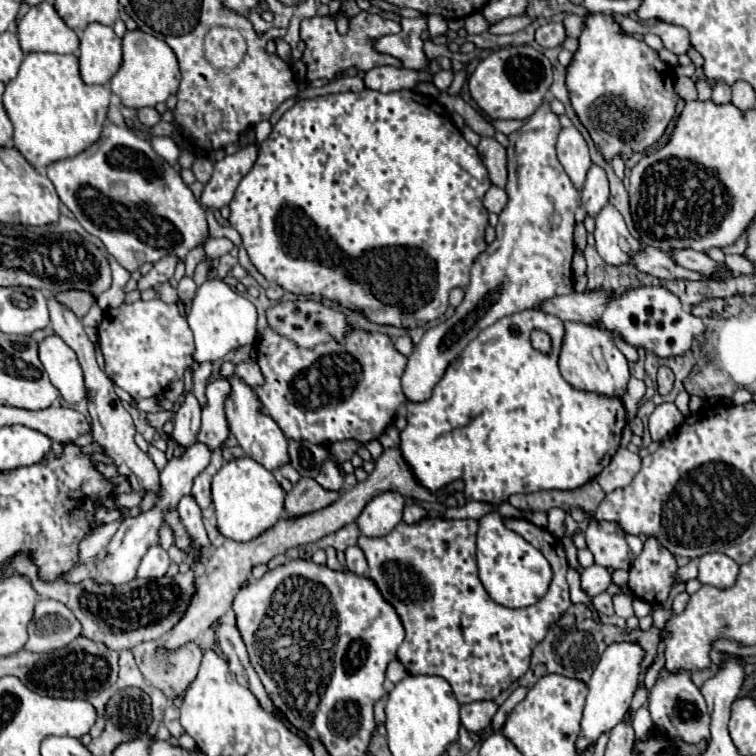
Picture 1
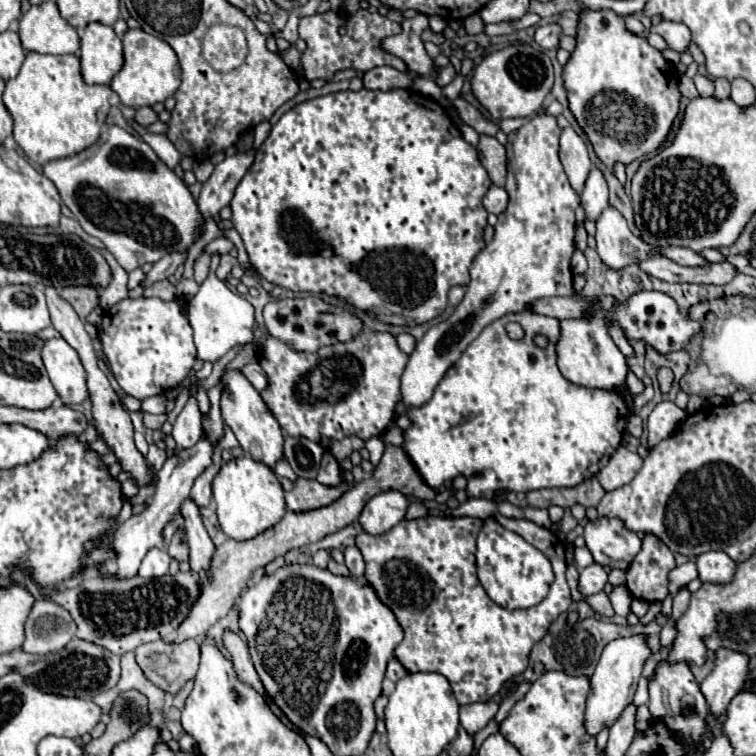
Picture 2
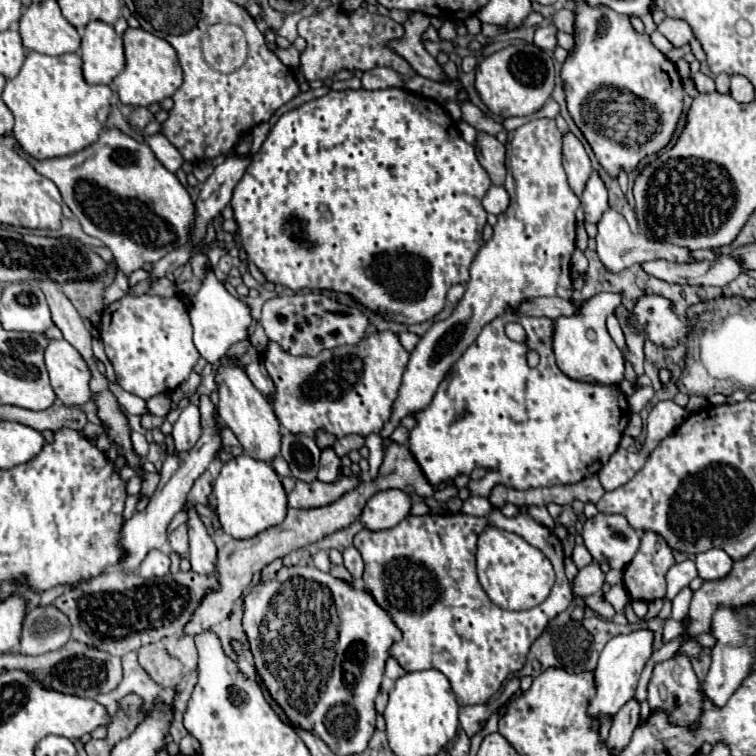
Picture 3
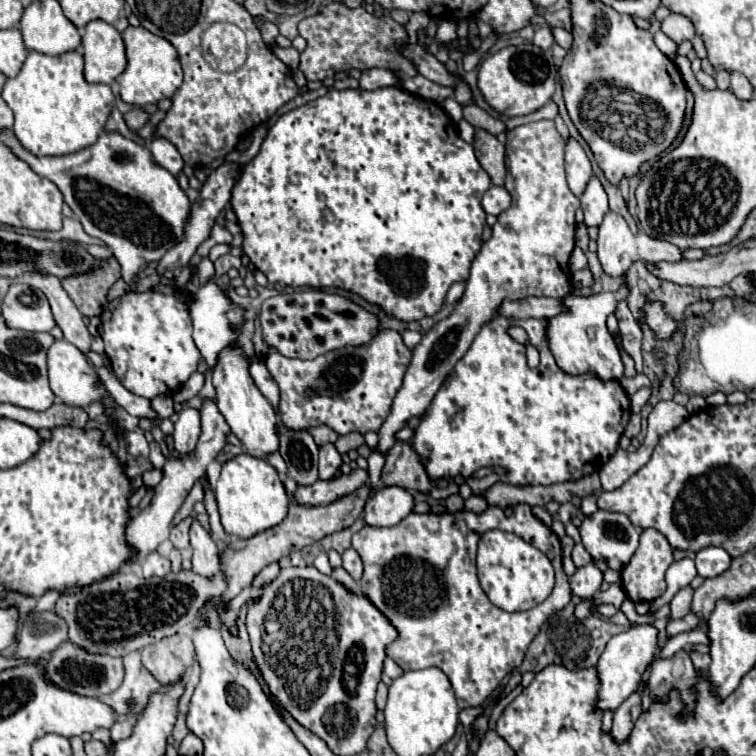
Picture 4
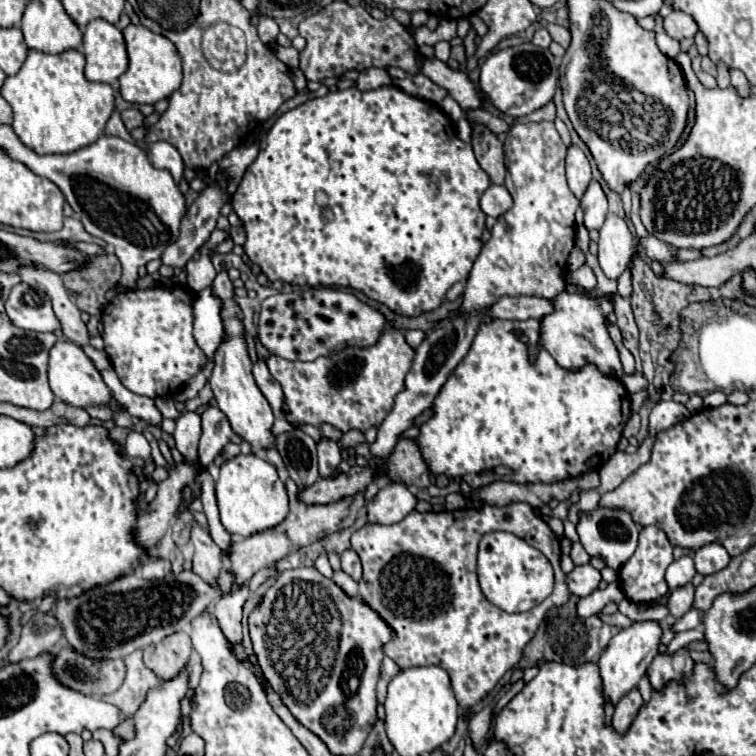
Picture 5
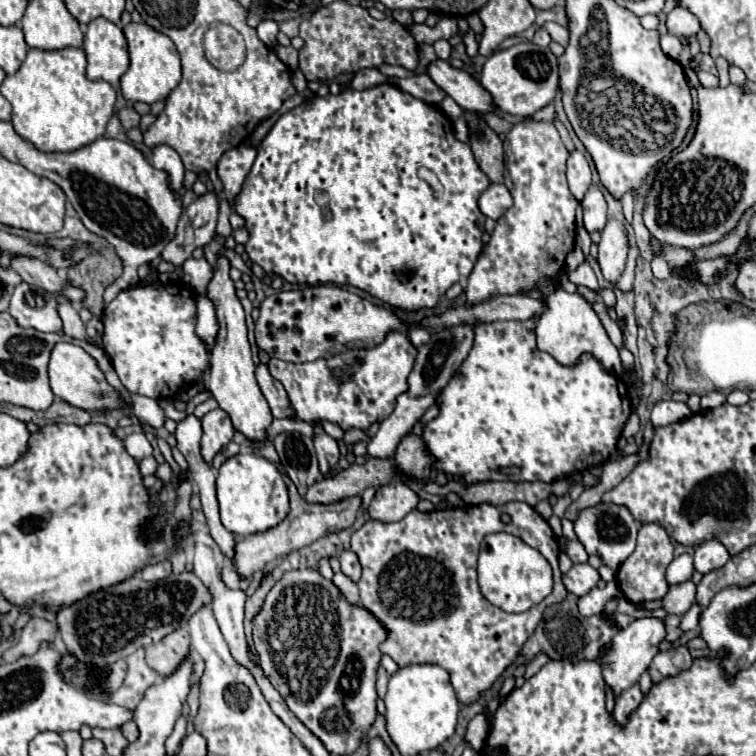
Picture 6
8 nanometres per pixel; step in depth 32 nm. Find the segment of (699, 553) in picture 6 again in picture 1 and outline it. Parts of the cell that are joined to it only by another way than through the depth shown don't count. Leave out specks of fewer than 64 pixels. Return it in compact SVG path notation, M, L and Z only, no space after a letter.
M710 552L700 556L698 580L702 584L712 584L716 588L728 588L736 582L738 564L720 552Z

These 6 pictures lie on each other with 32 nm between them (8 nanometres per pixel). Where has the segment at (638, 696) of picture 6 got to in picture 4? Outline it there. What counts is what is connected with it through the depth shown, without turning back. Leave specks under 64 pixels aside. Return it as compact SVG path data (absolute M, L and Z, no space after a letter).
M638 692L628 696L616 710L614 710L614 724L612 724L612 736L616 740L626 740L628 732L632 730L632 724L638 720L642 712L642 698Z

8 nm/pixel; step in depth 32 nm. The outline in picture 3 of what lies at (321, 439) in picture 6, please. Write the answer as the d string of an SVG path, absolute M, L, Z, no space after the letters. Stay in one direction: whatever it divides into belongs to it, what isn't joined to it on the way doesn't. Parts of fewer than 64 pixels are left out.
M328 446L322 450L320 454L320 472L318 472L318 480L322 482L332 482L338 478L340 472L340 458L336 456L334 448Z

